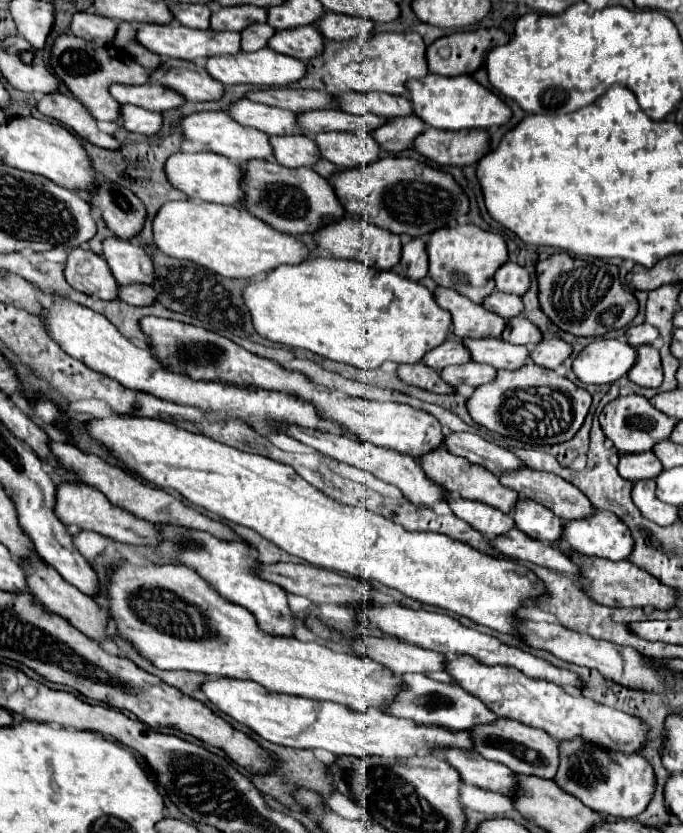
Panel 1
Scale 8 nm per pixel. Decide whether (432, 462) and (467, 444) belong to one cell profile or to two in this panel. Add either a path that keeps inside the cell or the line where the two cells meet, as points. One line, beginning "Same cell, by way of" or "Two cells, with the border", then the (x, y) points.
Two cells, with the border (444, 446), (449, 450), (449, 453), (464, 457), (469, 463), (481, 465), (481, 467), (499, 476)

